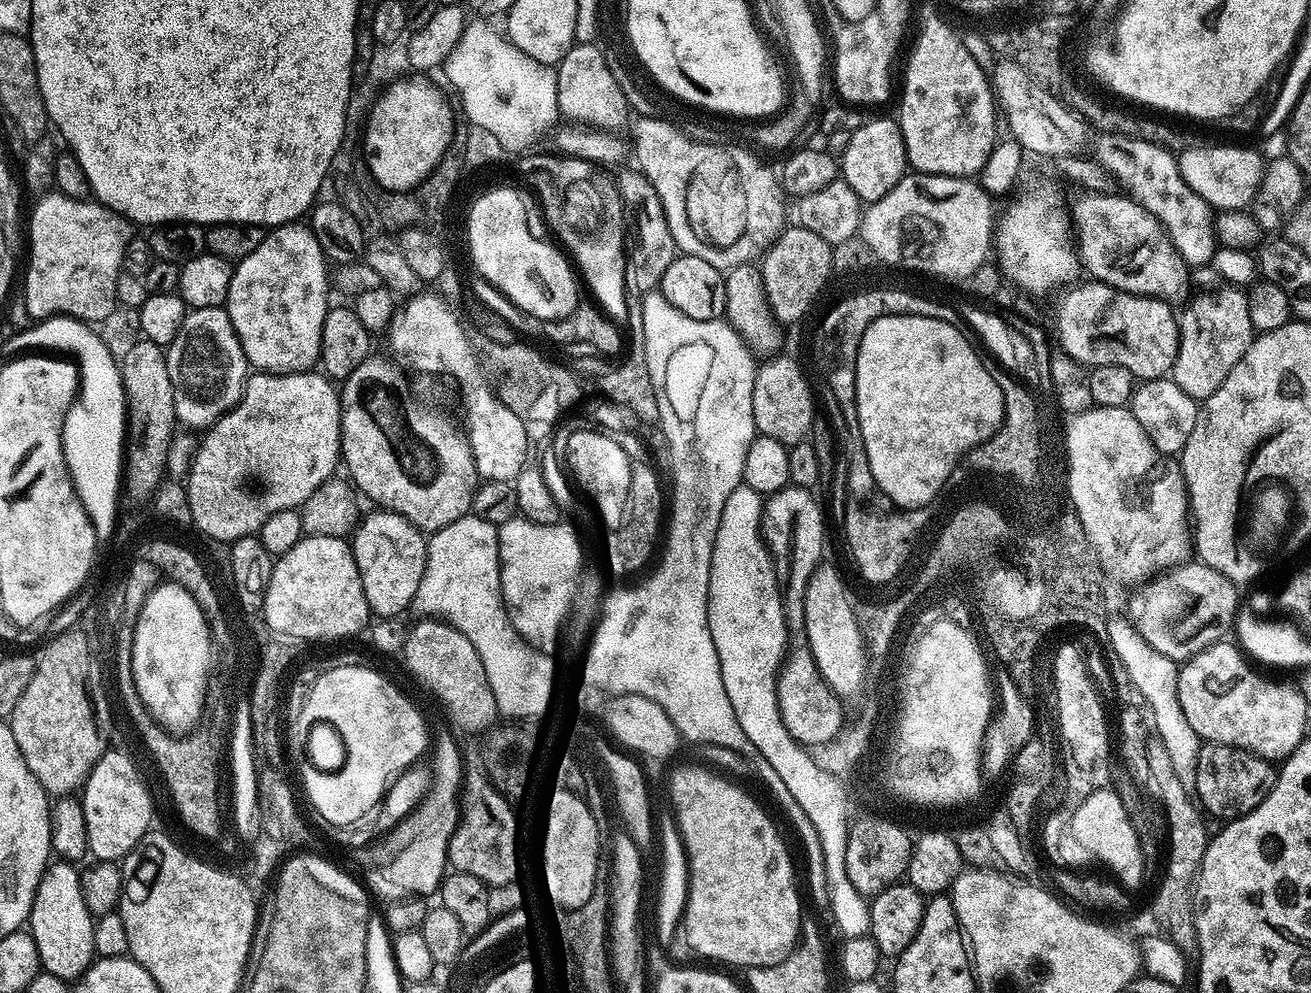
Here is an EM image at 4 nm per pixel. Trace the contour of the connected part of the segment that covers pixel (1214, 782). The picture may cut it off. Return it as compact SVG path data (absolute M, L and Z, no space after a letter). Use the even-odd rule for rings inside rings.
M1201 743L1198 754L1195 799L1209 817L1220 821L1236 820L1254 810L1274 786L1277 769L1267 760L1234 746Z

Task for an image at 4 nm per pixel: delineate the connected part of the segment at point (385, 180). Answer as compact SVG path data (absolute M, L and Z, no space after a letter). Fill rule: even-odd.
M412 74L407 77L406 104L392 102L386 95L376 105L386 110L400 112L392 118L394 124L388 124L388 132L378 146L362 146L374 148L366 157L376 183L387 192L411 192L435 170L441 167L441 160L454 141L452 135L452 108L448 105L446 92L435 85L432 78L424 74Z

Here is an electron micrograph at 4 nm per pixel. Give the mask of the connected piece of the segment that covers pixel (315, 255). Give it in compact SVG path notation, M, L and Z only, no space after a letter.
M293 222L291 224L279 224L278 227L271 229L265 235L262 246L258 246L258 250L254 250L254 254L246 254L246 258L242 258L232 270L232 281L228 287L228 298L226 301L226 311L230 322L236 331L236 337L240 340L240 345L244 351L244 357L253 369L270 372L277 376L288 376L291 372L309 371L320 359L320 347L322 346L322 322L326 322L326 314L330 307L328 301L328 284L330 288L330 272L324 266L326 265L326 257L322 246L318 242L315 232L304 222Z

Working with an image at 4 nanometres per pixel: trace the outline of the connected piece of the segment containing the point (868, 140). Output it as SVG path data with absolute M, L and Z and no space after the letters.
M880 116L877 120L868 120L857 128L851 129L850 144L843 157L838 160L839 175L858 194L865 205L878 202L878 198L886 198L894 186L909 171L908 155L902 138L899 119Z

